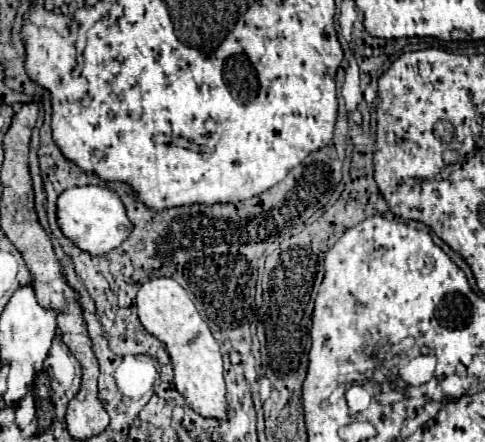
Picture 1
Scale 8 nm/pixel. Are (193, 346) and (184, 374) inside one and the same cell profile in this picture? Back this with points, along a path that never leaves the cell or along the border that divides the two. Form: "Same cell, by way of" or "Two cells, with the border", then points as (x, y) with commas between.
Same cell, by way of (194, 362)

